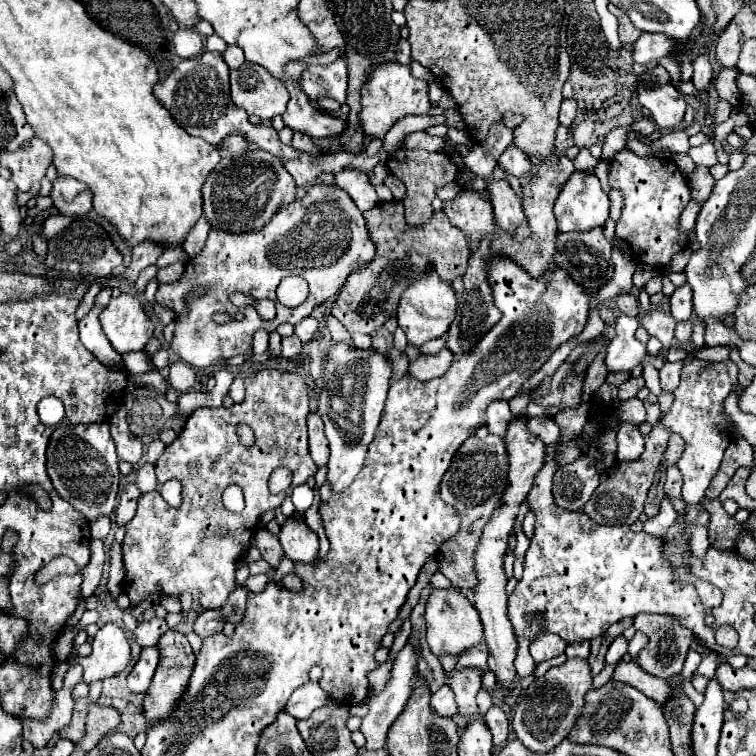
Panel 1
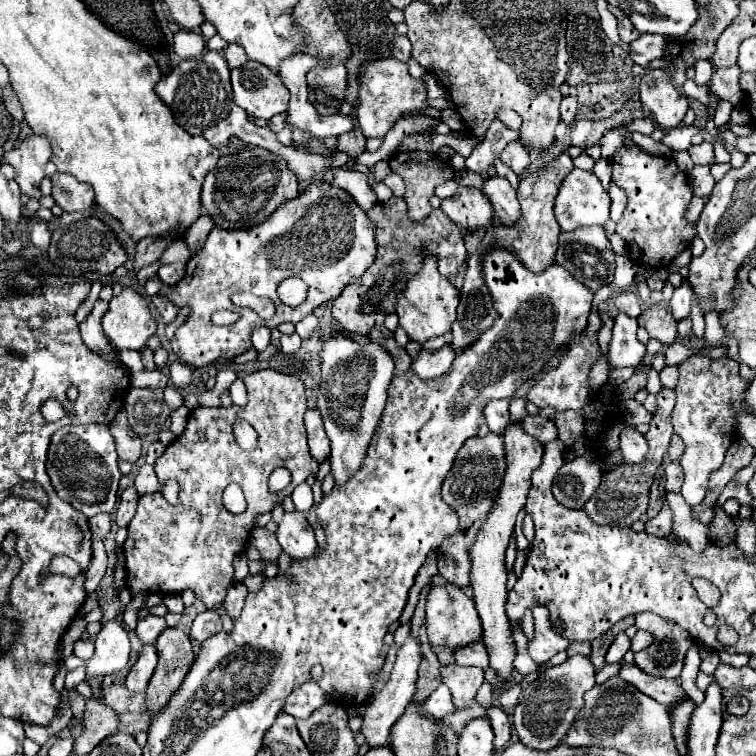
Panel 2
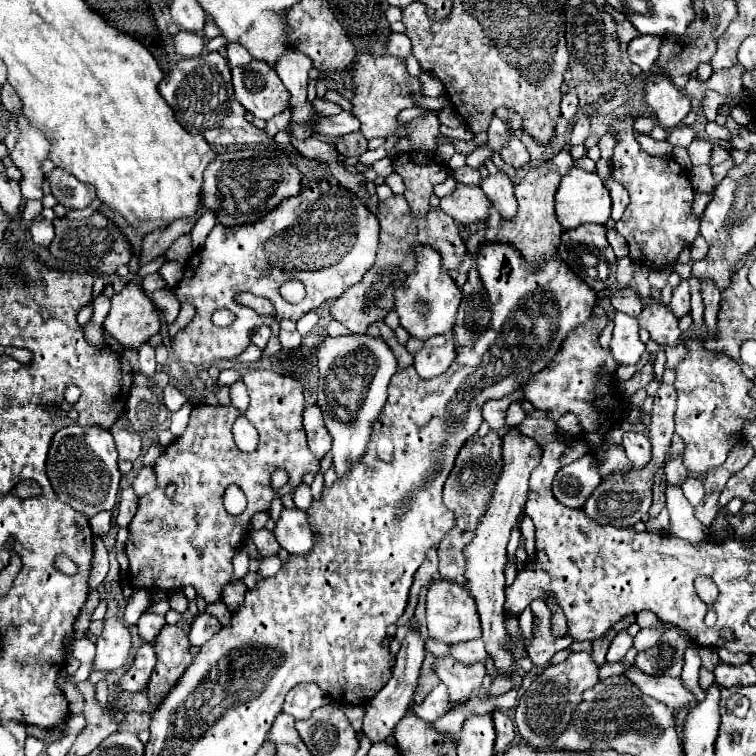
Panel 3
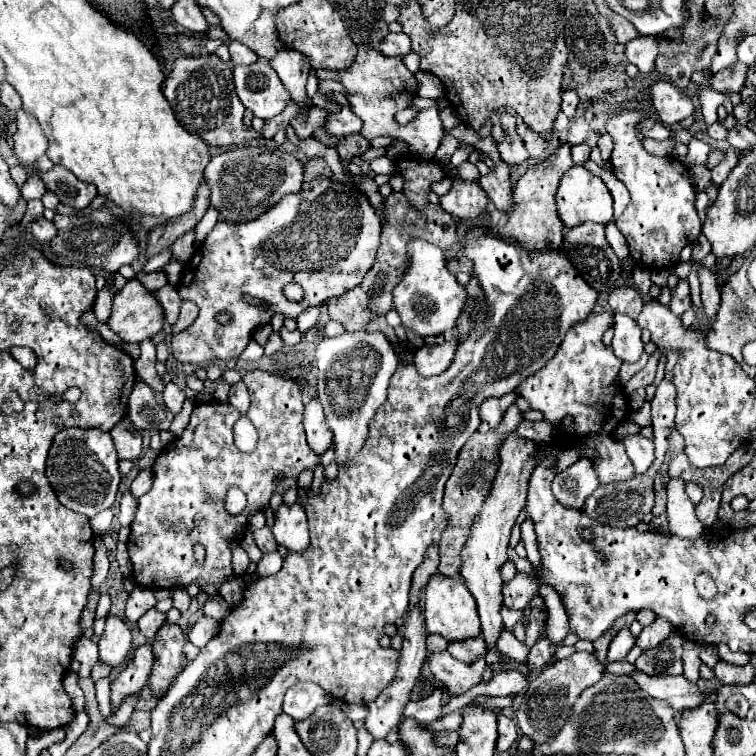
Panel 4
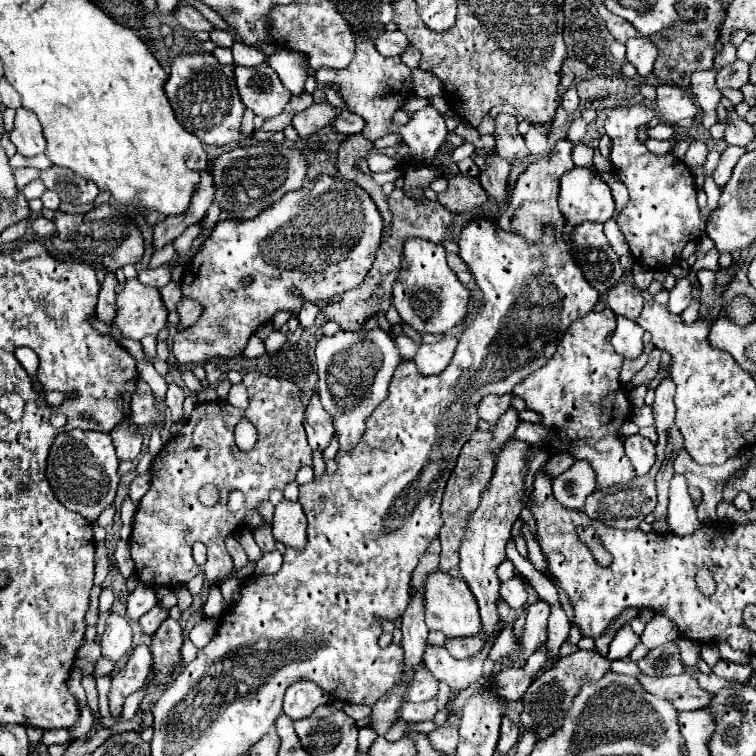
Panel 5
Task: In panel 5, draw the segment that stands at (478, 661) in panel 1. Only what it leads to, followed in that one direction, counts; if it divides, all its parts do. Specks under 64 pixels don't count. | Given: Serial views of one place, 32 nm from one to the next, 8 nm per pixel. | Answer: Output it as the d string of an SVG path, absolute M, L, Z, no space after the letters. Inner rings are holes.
M472 636L472 638L446 638L446 648L454 658L470 658L478 654L484 646L483 638Z

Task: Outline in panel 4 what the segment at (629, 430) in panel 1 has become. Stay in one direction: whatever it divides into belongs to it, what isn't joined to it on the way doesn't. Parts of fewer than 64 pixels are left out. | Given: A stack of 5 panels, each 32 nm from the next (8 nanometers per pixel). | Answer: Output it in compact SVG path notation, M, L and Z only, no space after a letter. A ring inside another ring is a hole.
M632 434L632 436L624 436L624 446L626 446L626 454L634 464L636 472L646 472L652 462L654 462L654 444L652 440L644 438L642 434Z

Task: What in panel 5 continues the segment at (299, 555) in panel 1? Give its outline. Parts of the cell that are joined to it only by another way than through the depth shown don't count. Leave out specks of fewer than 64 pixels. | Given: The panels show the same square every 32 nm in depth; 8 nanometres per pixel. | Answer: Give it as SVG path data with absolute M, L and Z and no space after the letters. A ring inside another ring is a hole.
M282 500L272 518L272 534L276 540L290 548L304 548L306 544L306 514L300 502Z

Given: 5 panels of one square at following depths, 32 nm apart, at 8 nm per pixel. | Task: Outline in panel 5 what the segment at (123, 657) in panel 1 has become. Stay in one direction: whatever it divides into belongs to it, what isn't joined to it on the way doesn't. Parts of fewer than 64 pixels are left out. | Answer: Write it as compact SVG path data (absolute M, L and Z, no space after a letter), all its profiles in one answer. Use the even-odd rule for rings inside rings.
M110 614L106 622L106 630L102 634L102 654L108 656L110 660L122 660L122 656L128 652L132 646L132 626L126 616L120 614Z

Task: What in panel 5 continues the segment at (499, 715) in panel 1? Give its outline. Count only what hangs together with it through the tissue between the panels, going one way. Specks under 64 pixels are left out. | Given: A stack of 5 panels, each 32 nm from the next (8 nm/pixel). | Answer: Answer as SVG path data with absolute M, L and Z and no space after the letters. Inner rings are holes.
M504 718L502 720L502 728L500 728L498 752L500 754L508 754L514 748L514 744L518 742L518 738L520 738L520 728L510 718Z

